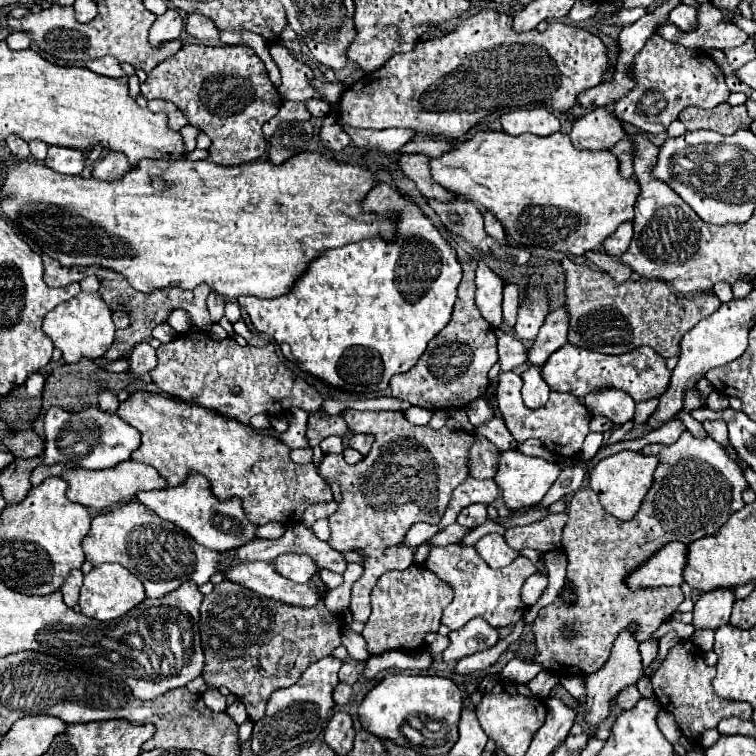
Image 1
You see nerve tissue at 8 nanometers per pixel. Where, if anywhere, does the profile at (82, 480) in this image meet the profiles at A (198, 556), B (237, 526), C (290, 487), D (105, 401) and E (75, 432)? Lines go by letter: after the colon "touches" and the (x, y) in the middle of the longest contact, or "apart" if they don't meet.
A: touches (119, 503)
B: touches (148, 490)
C: touches (153, 468)
D: apart
E: touches (85, 468)

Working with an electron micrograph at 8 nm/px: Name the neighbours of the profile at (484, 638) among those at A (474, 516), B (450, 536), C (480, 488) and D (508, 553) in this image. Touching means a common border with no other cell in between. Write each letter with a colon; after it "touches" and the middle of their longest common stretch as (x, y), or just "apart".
A: apart
B: apart
C: apart
D: apart

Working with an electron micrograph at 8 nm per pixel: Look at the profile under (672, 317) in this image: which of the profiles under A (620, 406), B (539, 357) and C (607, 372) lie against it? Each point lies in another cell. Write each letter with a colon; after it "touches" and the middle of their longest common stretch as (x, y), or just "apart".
A: apart
B: touches (569, 322)
C: touches (618, 354)

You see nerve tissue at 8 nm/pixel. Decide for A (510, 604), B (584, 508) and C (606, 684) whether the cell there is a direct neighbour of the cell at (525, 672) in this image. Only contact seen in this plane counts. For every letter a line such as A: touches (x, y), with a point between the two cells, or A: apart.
A: apart
B: touches (538, 663)
C: apart

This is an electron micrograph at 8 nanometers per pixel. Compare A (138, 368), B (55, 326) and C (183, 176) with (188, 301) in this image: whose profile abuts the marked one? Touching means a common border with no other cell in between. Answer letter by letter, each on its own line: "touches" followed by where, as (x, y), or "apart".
A: touches (134, 347)
B: touches (111, 343)
C: touches (130, 282)

